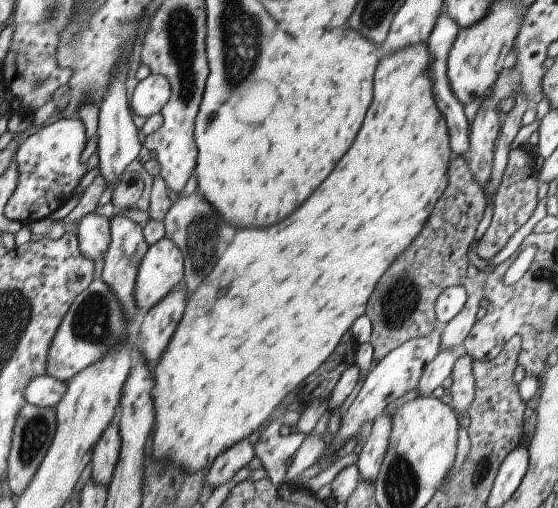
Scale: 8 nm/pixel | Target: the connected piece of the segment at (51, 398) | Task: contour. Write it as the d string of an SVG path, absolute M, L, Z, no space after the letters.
M41 375L32 378L24 388L23 398L26 403L38 407L54 407L62 397L65 384L51 378L49 375Z

